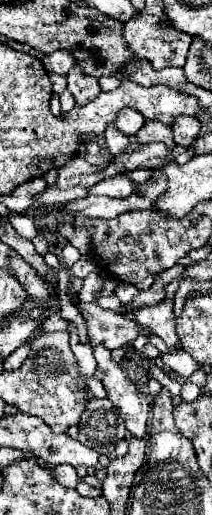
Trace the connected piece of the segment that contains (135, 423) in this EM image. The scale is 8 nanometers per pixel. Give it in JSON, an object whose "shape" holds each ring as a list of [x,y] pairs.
{"shape":[[[101,343],[95,349],[95,361],[97,369],[105,373],[103,385],[109,393],[107,397],[121,411],[125,425],[133,433],[133,437],[143,439],[147,431],[145,425],[149,415],[149,397],[137,391],[137,387],[125,377],[121,367],[111,359],[111,351]]]}

